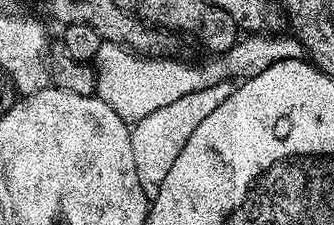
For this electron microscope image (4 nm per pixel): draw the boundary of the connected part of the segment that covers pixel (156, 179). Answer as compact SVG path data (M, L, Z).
M228 82L215 85L214 88L199 89L188 93L185 97L149 113L142 120L132 124L131 153L135 153L135 173L139 173L139 185L143 185L143 193L150 197L157 194L163 185L163 177L167 177L171 165L175 165L175 157L179 157L179 149L187 145L187 137L195 133L199 121L203 117L215 113L219 105L223 105L231 90Z

